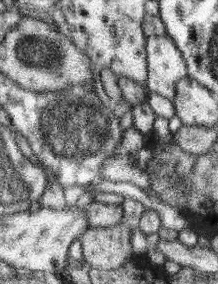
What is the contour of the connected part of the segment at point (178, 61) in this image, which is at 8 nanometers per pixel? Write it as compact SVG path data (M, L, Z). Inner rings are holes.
M151 35L146 42L148 57L148 92L158 93L166 99L174 99L178 81L188 75L188 65L181 55L180 48L170 35Z

